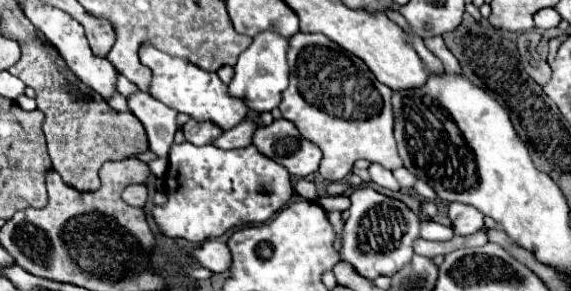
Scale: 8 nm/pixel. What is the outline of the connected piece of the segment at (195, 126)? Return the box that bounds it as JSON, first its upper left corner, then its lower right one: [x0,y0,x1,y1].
[183,120,221,146]

